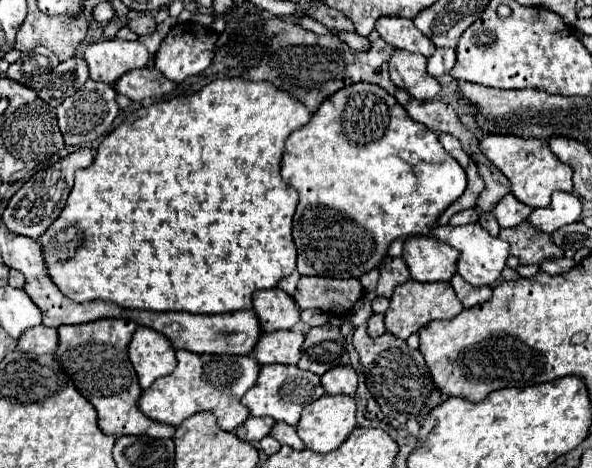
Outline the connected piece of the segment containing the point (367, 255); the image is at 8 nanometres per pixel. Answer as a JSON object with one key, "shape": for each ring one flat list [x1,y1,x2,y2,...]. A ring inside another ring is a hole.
{"shape":[[371,83,343,87,321,103,305,127,287,137,281,159,281,177,299,193,299,205,293,217,293,241,299,251,297,271,301,275,339,279,361,277,375,269,385,259,389,245,399,237,431,235,439,215,461,197,467,185,463,167,441,147,437,135,425,125,409,119,395,97],[347,227,359,229,361,235,355,233,355,237,351,235,349,239]]}

